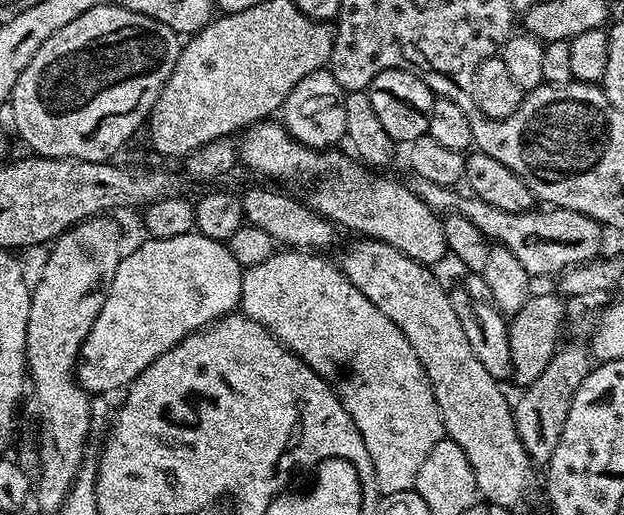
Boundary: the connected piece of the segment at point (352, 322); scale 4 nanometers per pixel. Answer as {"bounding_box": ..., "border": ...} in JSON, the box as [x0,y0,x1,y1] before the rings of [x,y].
{"bounding_box":[241,250,444,496],"border":[[[277,250],[258,266],[243,270],[241,298],[242,315],[261,322],[295,356],[301,357],[314,372],[334,388],[349,418],[357,426],[369,450],[375,471],[375,486],[383,496],[410,492],[414,489],[417,470],[429,458],[429,450],[444,439],[443,415],[435,401],[429,378],[405,334],[345,274],[323,254],[311,250]]]}

